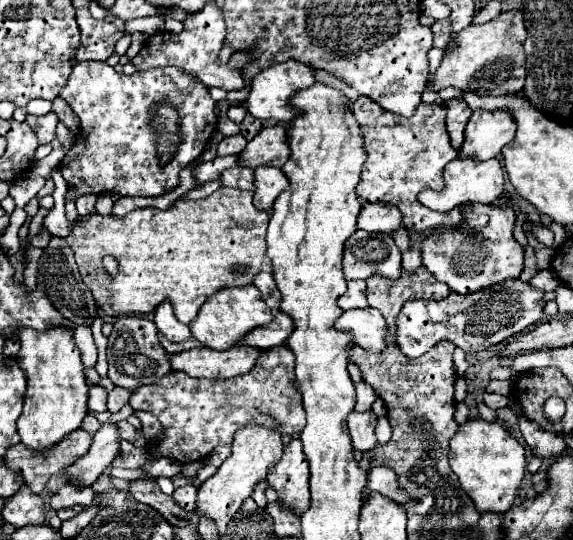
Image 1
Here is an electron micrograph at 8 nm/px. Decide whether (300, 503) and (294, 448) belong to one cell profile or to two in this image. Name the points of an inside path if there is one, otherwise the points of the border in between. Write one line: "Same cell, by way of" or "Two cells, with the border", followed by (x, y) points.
Same cell, by way of (296, 476)

